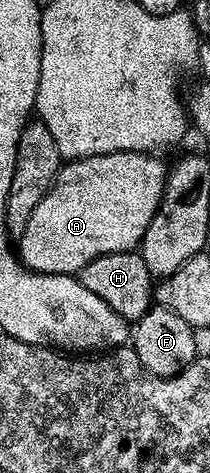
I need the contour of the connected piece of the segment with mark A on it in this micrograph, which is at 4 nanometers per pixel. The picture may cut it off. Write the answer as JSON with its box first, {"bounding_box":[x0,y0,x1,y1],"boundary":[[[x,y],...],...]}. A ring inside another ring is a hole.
{"bounding_box":[16,153,168,275],"boundary":[[[109,153],[67,160],[59,169],[52,188],[32,210],[28,227],[24,227],[24,235],[16,239],[19,261],[34,273],[76,275],[100,255],[137,250],[144,239],[144,231],[148,231],[148,223],[152,223],[158,204],[162,202],[168,165],[160,158],[150,153]]]}

